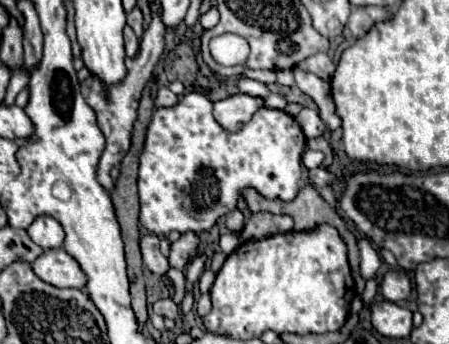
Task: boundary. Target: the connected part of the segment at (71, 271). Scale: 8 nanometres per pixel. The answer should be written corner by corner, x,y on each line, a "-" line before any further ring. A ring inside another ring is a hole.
65,249
45,251
31,267
39,279
53,287
83,289
87,285
83,269
73,261
73,257
69,257
69,253
65,253

